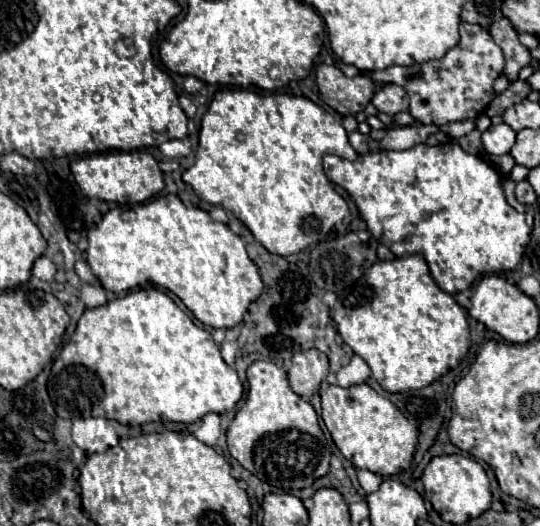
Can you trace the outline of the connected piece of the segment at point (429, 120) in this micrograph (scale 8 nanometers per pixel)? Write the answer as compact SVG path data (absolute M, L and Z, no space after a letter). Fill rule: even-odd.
M460 24L460 42L446 52L440 60L428 60L422 64L390 66L386 70L372 72L374 82L398 84L410 96L410 114L422 124L446 124L462 122L484 114L488 104L496 98L494 80L504 68L504 54L492 40L490 32L480 24Z

